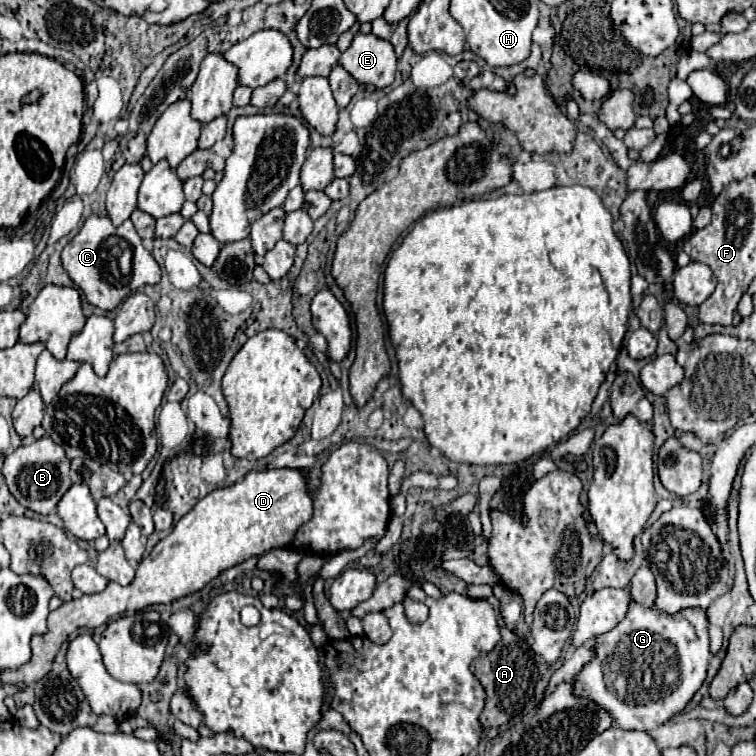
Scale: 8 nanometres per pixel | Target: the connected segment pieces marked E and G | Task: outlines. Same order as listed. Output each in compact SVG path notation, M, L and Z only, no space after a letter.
M357 32L353 44L341 54L339 66L343 66L359 84L383 90L395 80L397 58L389 40Z
M631 602L627 618L611 632L597 638L597 658L589 662L575 678L575 694L587 696L603 706L615 718L615 724L625 730L655 730L675 714L679 714L693 694L701 688L709 664L709 634L707 616L703 610L683 610L683 614L659 614L655 608L645 608Z

